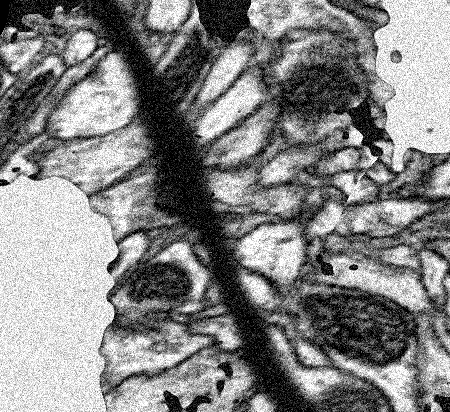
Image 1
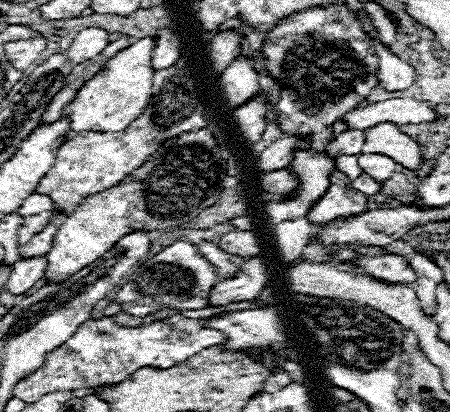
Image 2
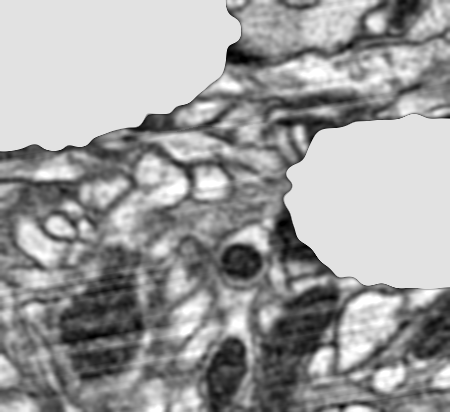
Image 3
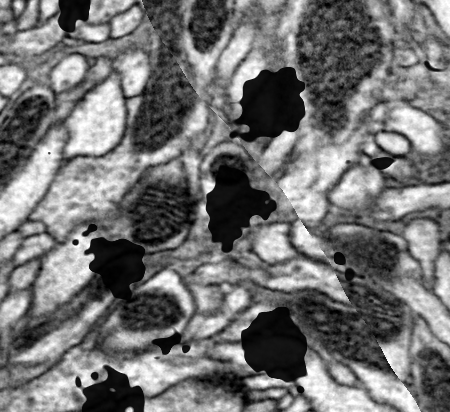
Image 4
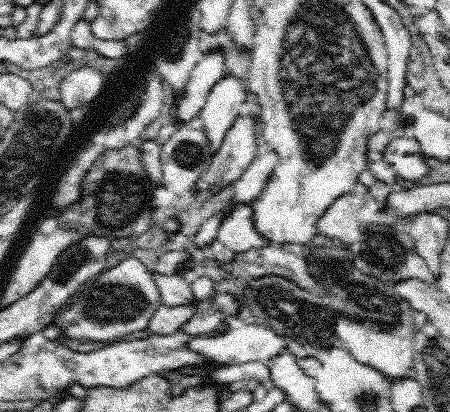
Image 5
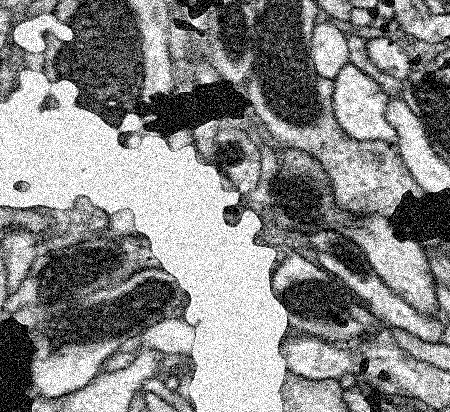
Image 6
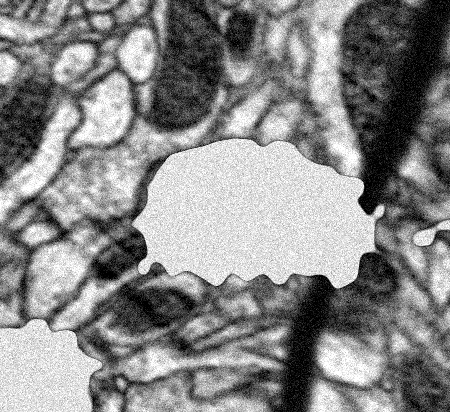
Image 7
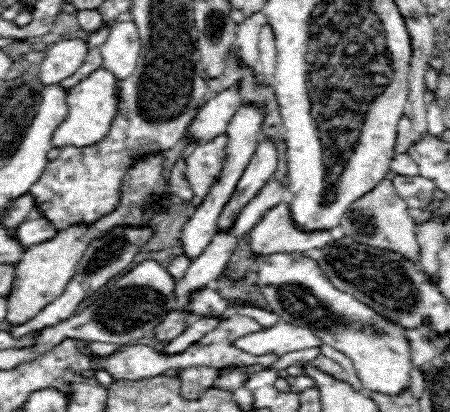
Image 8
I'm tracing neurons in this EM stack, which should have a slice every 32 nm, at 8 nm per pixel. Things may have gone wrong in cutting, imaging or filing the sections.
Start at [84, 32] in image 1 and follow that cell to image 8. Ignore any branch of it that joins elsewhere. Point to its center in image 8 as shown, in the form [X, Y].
[66, 57]

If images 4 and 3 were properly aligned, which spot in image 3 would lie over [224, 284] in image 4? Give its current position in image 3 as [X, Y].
[260, 146]

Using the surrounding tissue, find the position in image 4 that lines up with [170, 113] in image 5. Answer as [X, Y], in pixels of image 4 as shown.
[214, 131]

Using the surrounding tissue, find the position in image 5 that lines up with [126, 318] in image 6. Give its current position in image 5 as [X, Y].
[303, 326]

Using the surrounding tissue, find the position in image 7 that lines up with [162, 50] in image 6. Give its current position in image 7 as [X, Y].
[319, 58]

